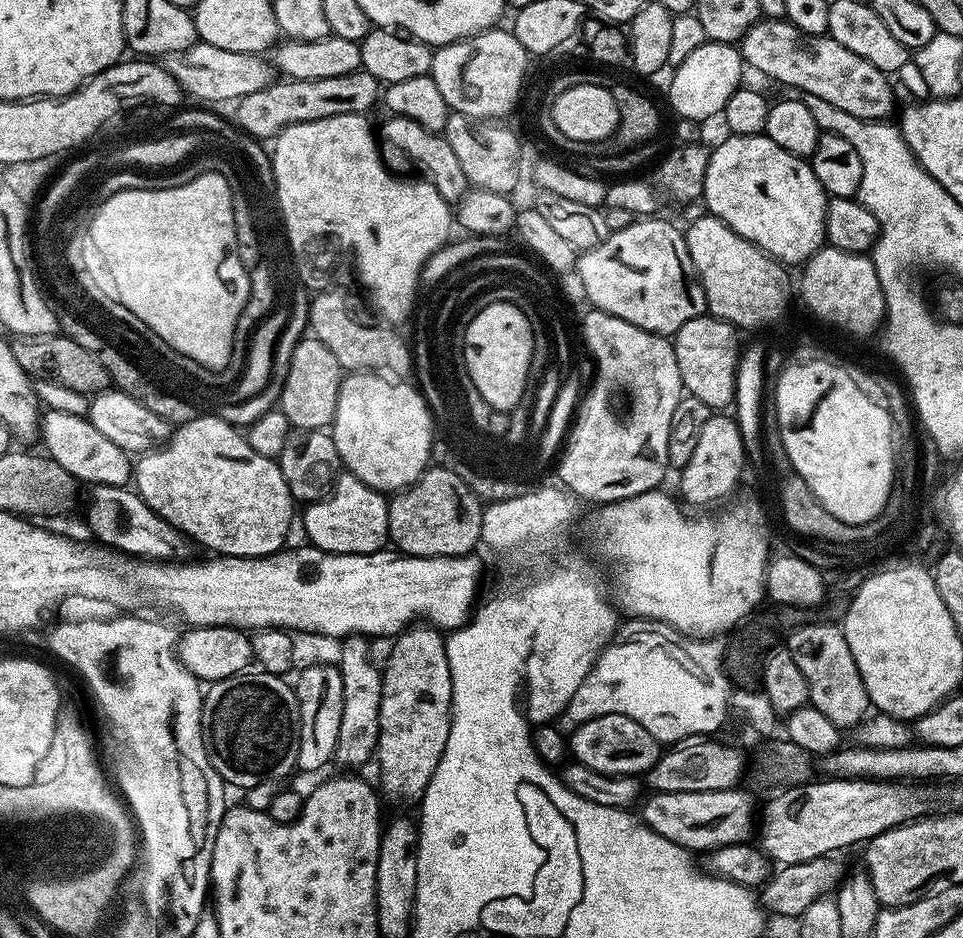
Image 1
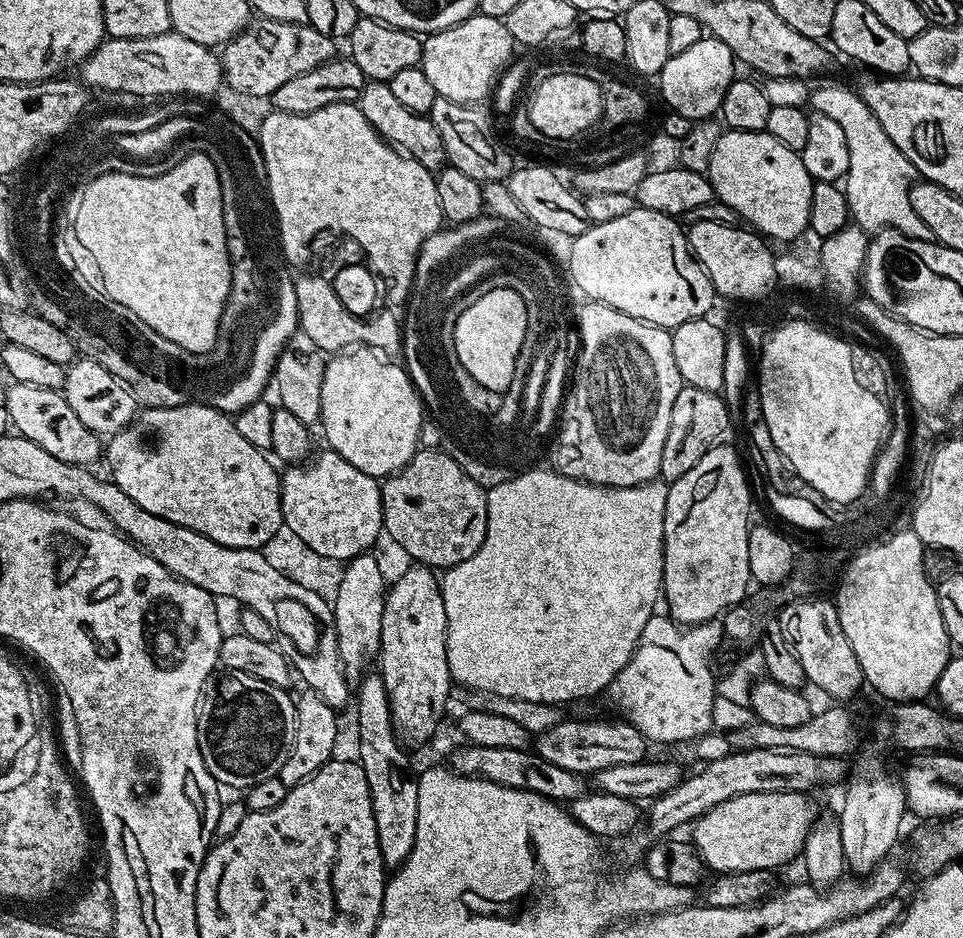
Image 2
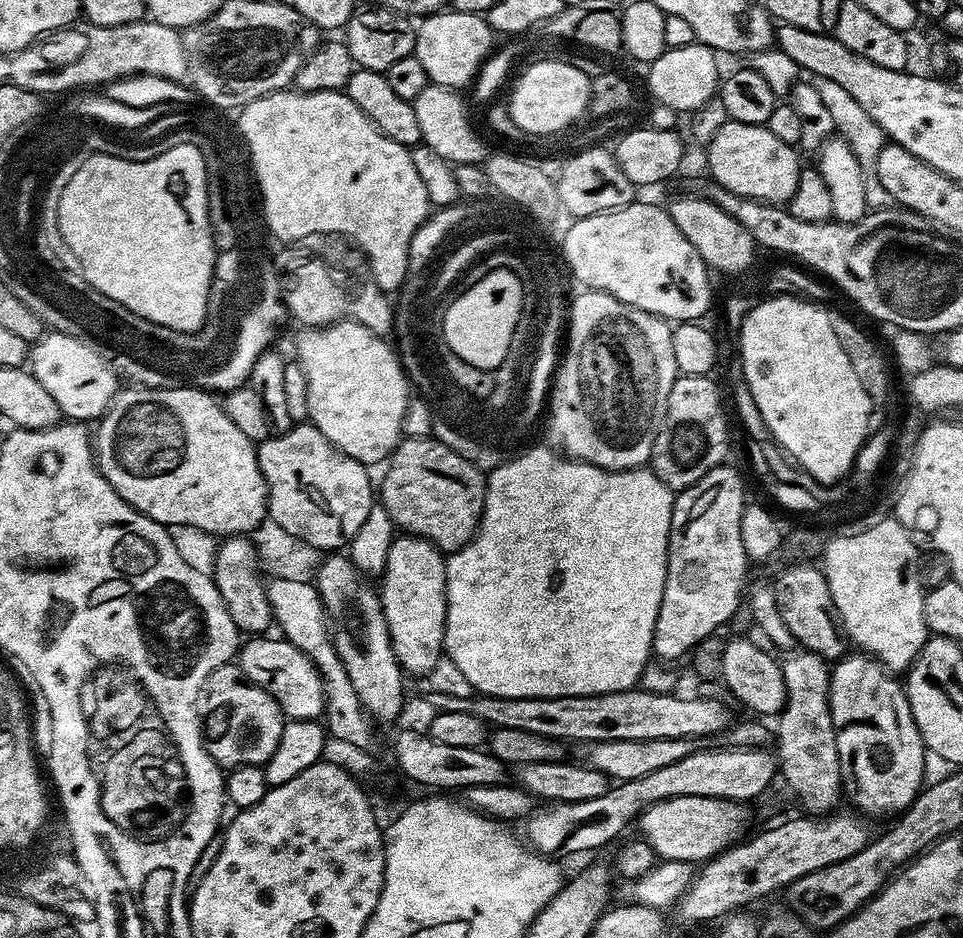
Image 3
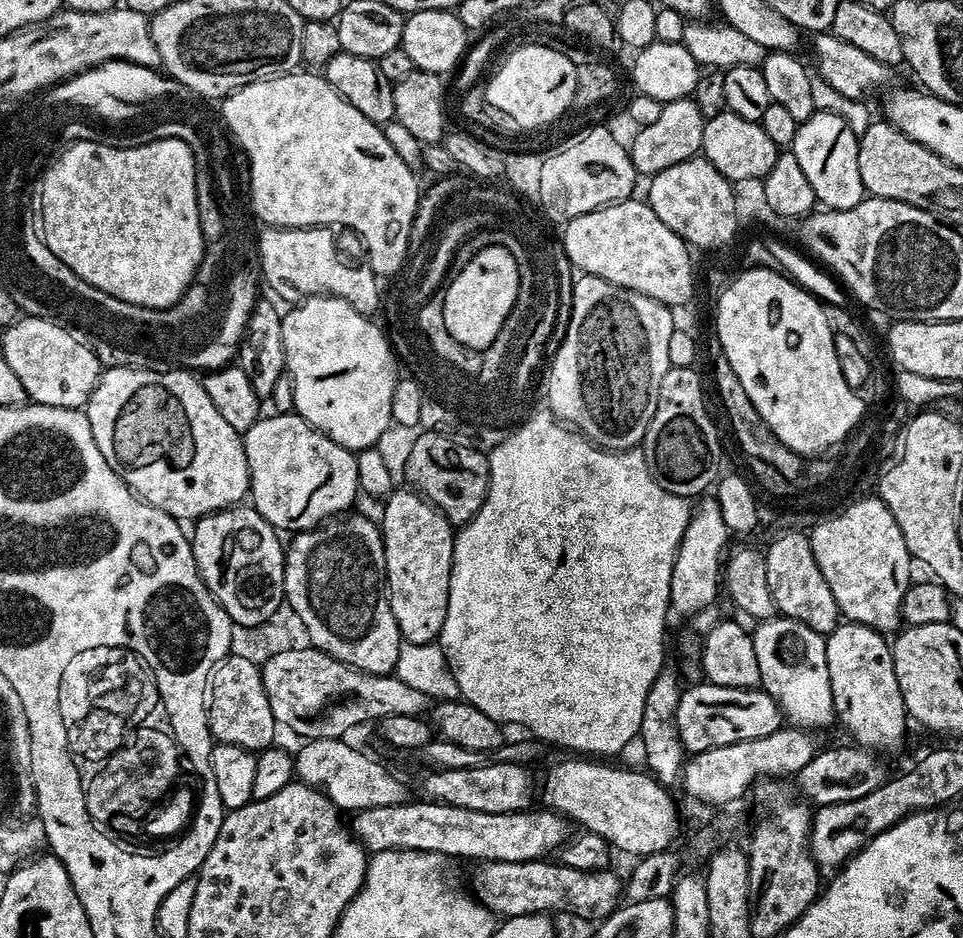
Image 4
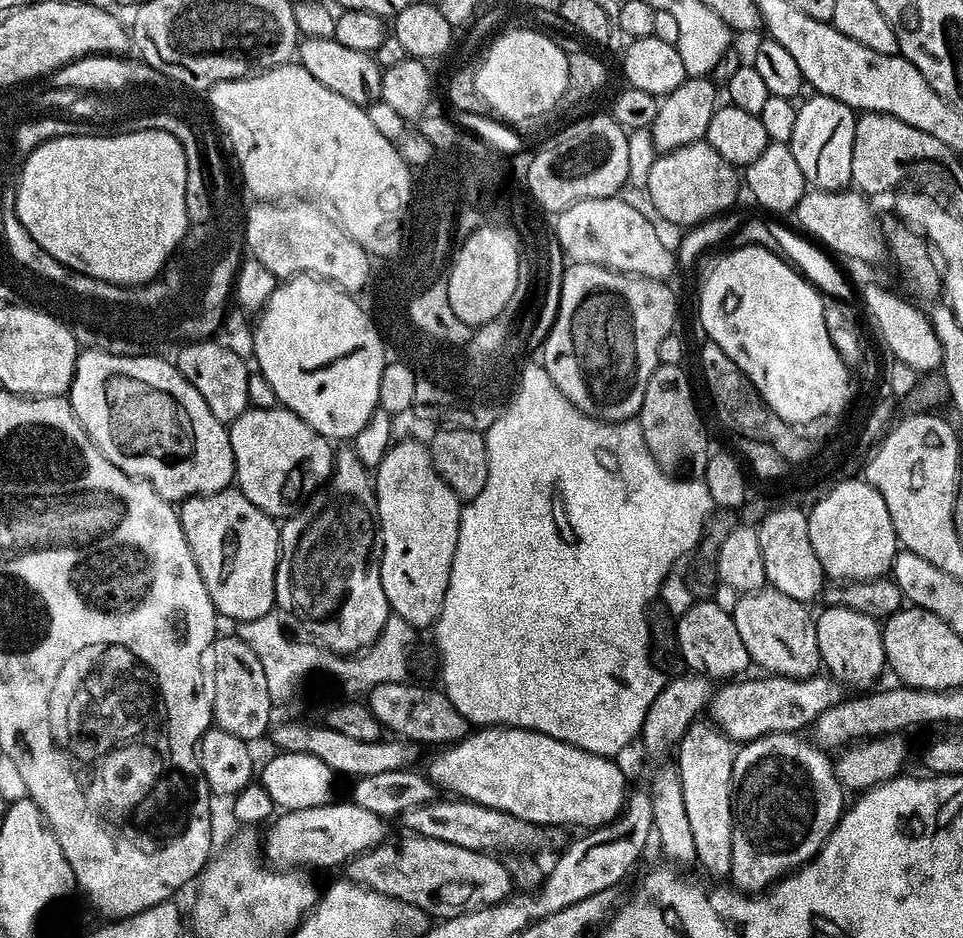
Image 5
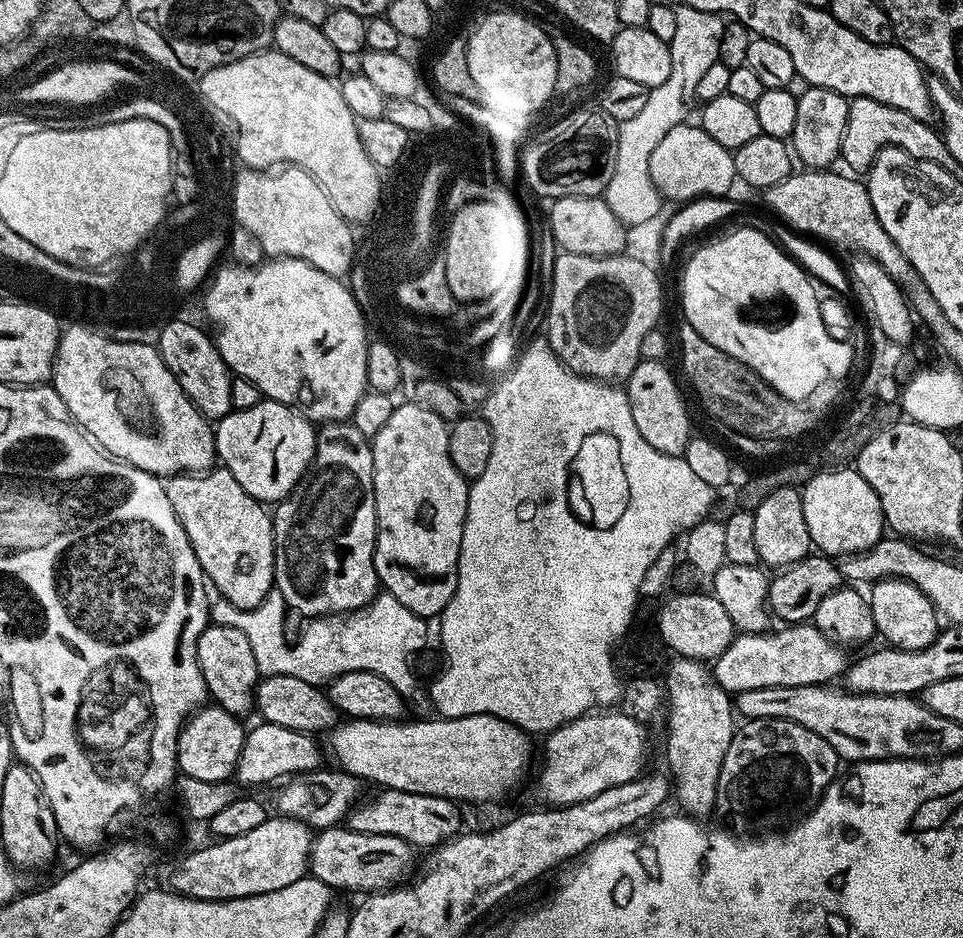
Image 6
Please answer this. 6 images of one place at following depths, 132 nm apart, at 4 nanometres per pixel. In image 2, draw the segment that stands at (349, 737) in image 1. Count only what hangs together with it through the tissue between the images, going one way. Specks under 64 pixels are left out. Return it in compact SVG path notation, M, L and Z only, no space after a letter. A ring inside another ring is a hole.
M366 551L344 564L338 600L332 606L332 612L336 616L336 637L338 638L340 664L344 667L344 676L349 682L363 680L366 675L364 667L371 660L373 663L380 655L386 580L384 584L384 572L372 555L371 551Z

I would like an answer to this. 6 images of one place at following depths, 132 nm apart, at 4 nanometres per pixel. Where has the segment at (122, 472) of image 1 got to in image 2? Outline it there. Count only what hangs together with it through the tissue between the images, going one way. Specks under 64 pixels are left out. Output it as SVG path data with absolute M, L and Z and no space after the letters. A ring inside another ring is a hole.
M9 383L8 393L2 402L8 411L11 427L30 442L42 446L46 454L54 454L62 462L92 466L102 456L102 440L86 426L82 426L78 414L70 410L70 402L63 391L46 389L45 386Z

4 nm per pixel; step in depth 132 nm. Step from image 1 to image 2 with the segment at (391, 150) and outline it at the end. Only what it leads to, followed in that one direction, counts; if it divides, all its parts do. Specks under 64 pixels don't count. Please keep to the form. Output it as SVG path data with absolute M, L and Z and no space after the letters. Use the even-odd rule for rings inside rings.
M368 80L360 95L358 107L366 122L370 122L373 130L384 137L393 148L426 166L433 174L439 173L440 169L445 167L448 159L446 146L442 146L442 134L438 134L438 126L434 126L431 115L406 110L406 106L402 106L402 102L398 102L398 97L390 91L387 82Z

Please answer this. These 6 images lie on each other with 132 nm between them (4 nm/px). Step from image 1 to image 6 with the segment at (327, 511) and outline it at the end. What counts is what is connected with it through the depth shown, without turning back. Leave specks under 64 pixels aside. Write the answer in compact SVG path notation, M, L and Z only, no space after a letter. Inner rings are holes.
M261 398L258 406L250 406L250 410L228 412L214 424L219 463L238 478L246 494L268 506L285 500L312 467L316 433L313 421L304 413L267 398Z

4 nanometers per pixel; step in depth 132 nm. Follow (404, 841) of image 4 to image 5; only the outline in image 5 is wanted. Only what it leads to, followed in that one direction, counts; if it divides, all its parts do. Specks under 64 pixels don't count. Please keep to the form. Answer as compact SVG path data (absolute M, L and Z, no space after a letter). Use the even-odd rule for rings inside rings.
M351 802L310 806L310 810L281 811L271 821L272 829L268 836L266 832L263 837L262 852L269 865L281 870L336 868L340 863L341 867L345 862L389 839L388 824L385 817Z

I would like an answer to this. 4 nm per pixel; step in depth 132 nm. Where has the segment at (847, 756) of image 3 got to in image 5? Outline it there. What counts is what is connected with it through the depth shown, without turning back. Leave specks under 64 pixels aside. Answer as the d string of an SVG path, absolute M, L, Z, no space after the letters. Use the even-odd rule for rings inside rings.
M828 606L823 610L825 612L821 616L815 617L815 622L820 662L827 675L848 690L871 689L875 685L872 683L886 672L881 625L866 614L858 614L858 610L839 606Z

